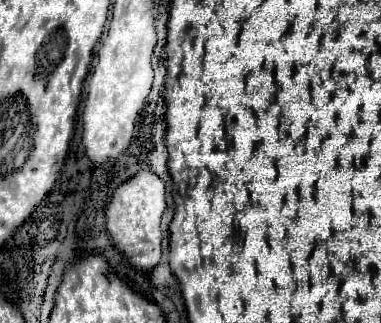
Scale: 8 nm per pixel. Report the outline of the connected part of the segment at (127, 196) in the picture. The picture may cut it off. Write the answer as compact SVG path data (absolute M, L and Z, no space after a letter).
M139 171L129 181L117 187L109 207L107 207L107 231L111 233L113 243L137 269L153 269L161 259L161 239L159 229L161 215L165 211L165 183L153 171Z

